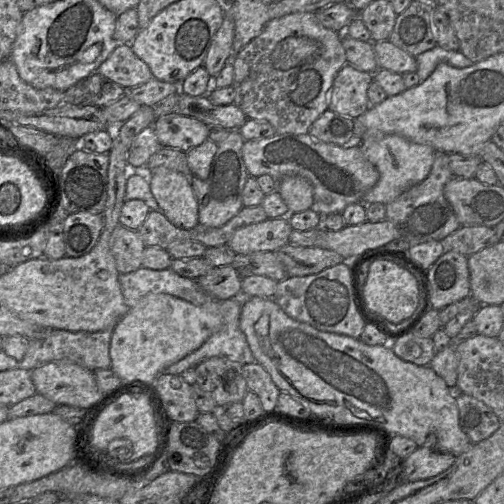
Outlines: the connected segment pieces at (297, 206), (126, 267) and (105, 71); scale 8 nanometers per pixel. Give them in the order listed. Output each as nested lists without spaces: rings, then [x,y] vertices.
[[[298,176],[284,177],[278,181],[277,191],[289,209],[289,214],[313,209],[314,198],[311,184]]]
[[[119,224],[110,238],[110,249],[120,273],[130,273],[142,267],[144,242],[137,231]]]
[[[118,44],[98,67],[97,73],[124,89],[140,86],[154,78],[149,66],[132,50],[130,44]]]

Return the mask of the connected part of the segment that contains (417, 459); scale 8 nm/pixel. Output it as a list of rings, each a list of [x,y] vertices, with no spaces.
[[[418,447],[401,462],[397,482],[415,482],[433,478],[450,468],[456,456]]]

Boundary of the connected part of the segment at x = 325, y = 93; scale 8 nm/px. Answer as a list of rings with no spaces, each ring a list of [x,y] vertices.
[[[314,12],[292,13],[286,16],[270,20],[261,33],[255,37],[240,52],[234,55],[232,61],[234,67],[234,79],[232,86],[235,90],[234,104],[241,109],[247,119],[266,121],[276,130],[277,134],[302,135],[307,134],[313,122],[329,109],[329,95],[334,79],[339,70],[347,64],[347,58],[342,45],[342,34],[324,27]]]

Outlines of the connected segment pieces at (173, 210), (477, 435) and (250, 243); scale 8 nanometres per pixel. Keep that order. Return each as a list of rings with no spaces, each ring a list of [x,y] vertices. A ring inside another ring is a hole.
[[[163,167],[147,173],[151,192],[166,218],[181,229],[197,226],[198,203],[190,177]]]
[[[456,393],[459,424],[471,443],[490,437],[501,425],[493,410],[482,401],[468,394]]]
[[[288,217],[266,219],[237,229],[227,245],[236,253],[275,252],[289,243],[293,228]]]

